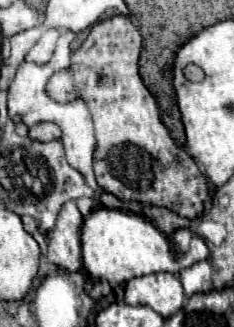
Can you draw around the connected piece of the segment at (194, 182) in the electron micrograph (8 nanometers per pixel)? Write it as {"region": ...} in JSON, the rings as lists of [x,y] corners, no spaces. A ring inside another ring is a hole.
{"region":[[[114,16],[114,18],[108,18],[108,20],[102,20],[102,22],[98,22],[98,24],[94,24],[92,26],[92,30],[90,30],[90,34],[88,34],[88,38],[82,42],[82,46],[72,54],[72,70],[70,72],[56,72],[50,80],[48,80],[48,86],[46,86],[46,90],[50,92],[50,96],[54,98],[54,100],[58,100],[58,102],[62,102],[62,98],[66,96],[66,98],[74,98],[74,96],[80,96],[80,98],[84,98],[86,100],[86,104],[88,104],[88,108],[90,108],[90,112],[92,112],[92,118],[94,118],[94,130],[96,130],[96,152],[94,152],[94,172],[96,172],[96,180],[98,180],[98,186],[102,188],[102,190],[106,190],[106,192],[114,192],[114,196],[118,196],[120,200],[138,200],[138,202],[142,202],[142,204],[154,204],[154,206],[164,206],[164,208],[168,208],[168,210],[172,210],[172,212],[176,212],[178,216],[184,216],[184,218],[188,218],[188,220],[196,220],[196,218],[200,218],[202,214],[204,214],[204,206],[206,206],[206,200],[208,200],[208,196],[210,196],[210,190],[214,190],[214,186],[208,182],[208,178],[206,176],[202,176],[202,172],[198,170],[198,166],[196,166],[196,162],[194,162],[194,158],[186,152],[186,150],[182,150],[180,146],[176,146],[176,142],[172,140],[172,136],[170,136],[170,132],[168,132],[168,128],[160,122],[160,112],[158,112],[158,104],[156,104],[156,100],[152,98],[152,94],[148,92],[148,88],[144,86],[144,82],[142,82],[142,78],[140,78],[140,74],[138,74],[138,54],[140,54],[140,46],[142,46],[142,36],[140,36],[140,30],[132,24],[132,20],[128,18],[128,16]],[[114,178],[118,178],[118,182],[122,182],[122,194],[116,194],[116,190],[120,190],[120,184],[116,182],[114,184]]]}

